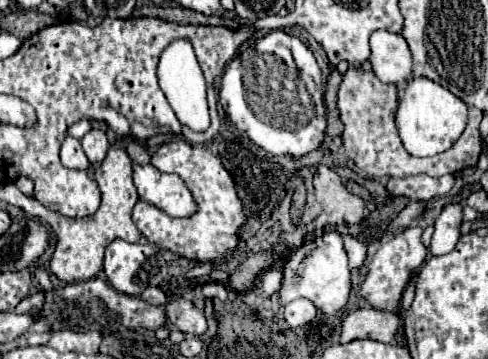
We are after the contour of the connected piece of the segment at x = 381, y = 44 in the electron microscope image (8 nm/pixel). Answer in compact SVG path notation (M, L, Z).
M374 30L370 34L370 64L372 72L390 84L406 82L412 74L412 56L400 34Z

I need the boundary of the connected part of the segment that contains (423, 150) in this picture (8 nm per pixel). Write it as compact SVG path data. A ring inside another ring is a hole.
M414 78L402 92L400 108L396 114L396 126L404 142L404 148L412 156L434 156L448 150L464 132L466 122L468 122L466 104L450 90L432 82L430 78Z

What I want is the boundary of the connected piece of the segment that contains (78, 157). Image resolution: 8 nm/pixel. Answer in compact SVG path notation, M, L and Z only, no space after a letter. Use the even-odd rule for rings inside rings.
M66 136L66 140L62 142L62 150L60 150L60 162L66 168L78 168L78 170L88 170L90 162L80 146L80 140Z

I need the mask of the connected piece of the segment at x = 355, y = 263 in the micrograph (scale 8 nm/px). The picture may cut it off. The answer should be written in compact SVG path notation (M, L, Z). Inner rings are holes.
M344 236L344 250L350 260L350 268L360 268L366 258L366 246L358 242L354 236Z

